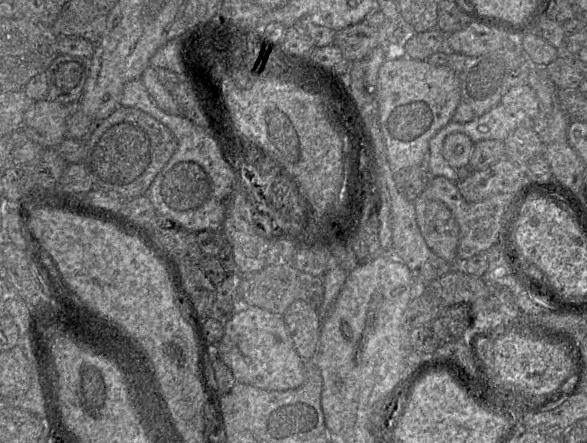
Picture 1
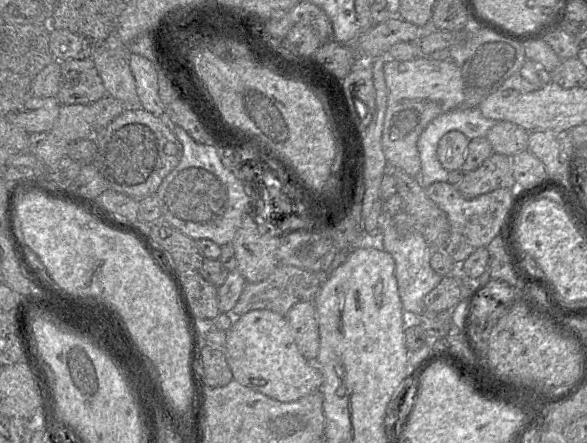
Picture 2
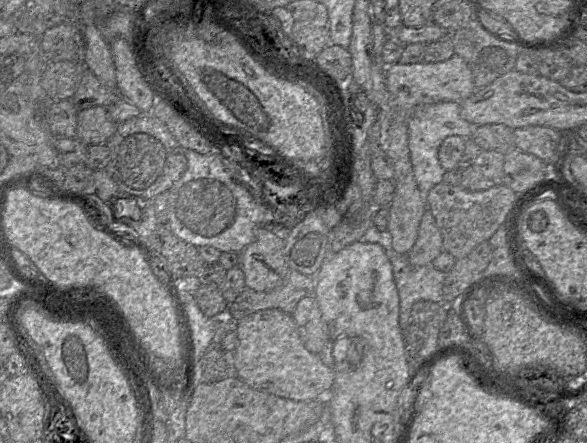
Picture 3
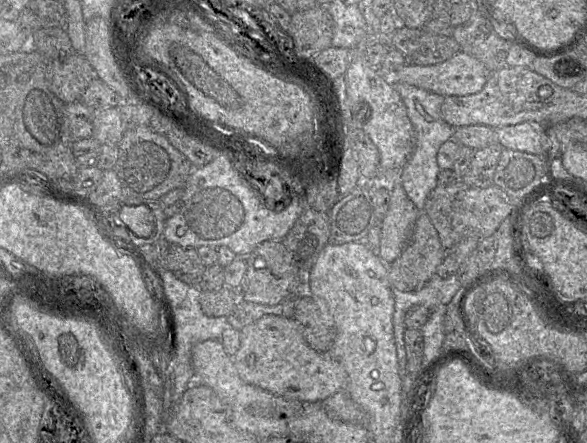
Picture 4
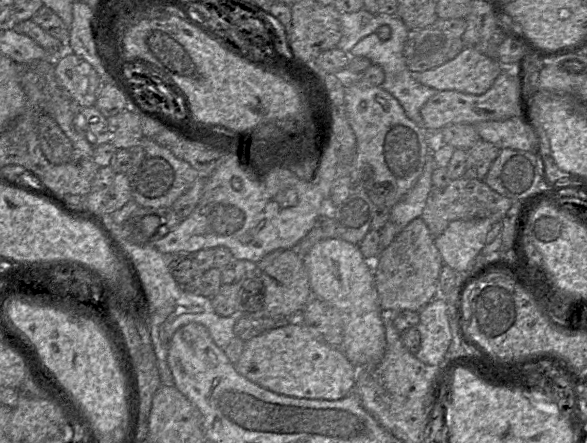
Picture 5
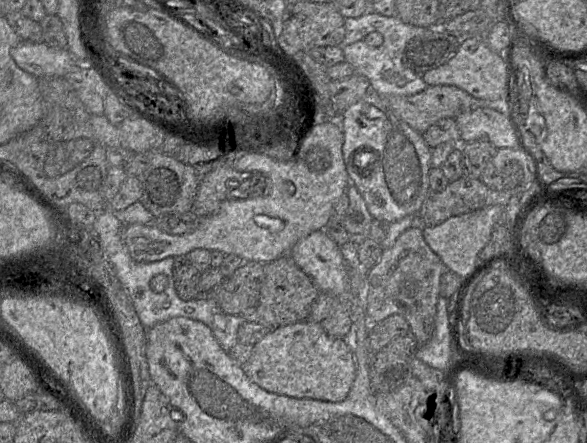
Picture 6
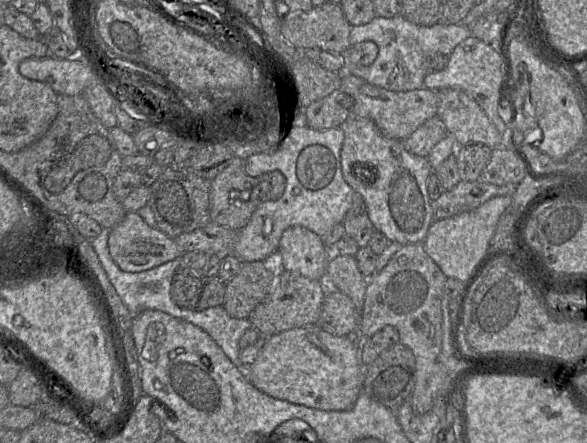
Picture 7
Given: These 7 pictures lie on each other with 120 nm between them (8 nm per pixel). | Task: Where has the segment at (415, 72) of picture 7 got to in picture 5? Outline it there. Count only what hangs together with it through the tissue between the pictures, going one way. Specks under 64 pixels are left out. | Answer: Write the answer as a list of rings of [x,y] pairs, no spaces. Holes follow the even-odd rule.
[[[361,9],[352,13],[341,13],[340,24],[342,36],[337,48],[349,53],[351,57],[368,58],[372,65],[379,65],[385,74],[381,88],[389,92],[401,104],[405,114],[418,126],[423,126],[420,110],[427,100],[437,93],[428,86],[417,82],[408,70],[404,58],[403,48],[409,29],[397,15],[372,14]],[[382,26],[390,27],[390,38],[386,41],[379,39],[376,30]]]

